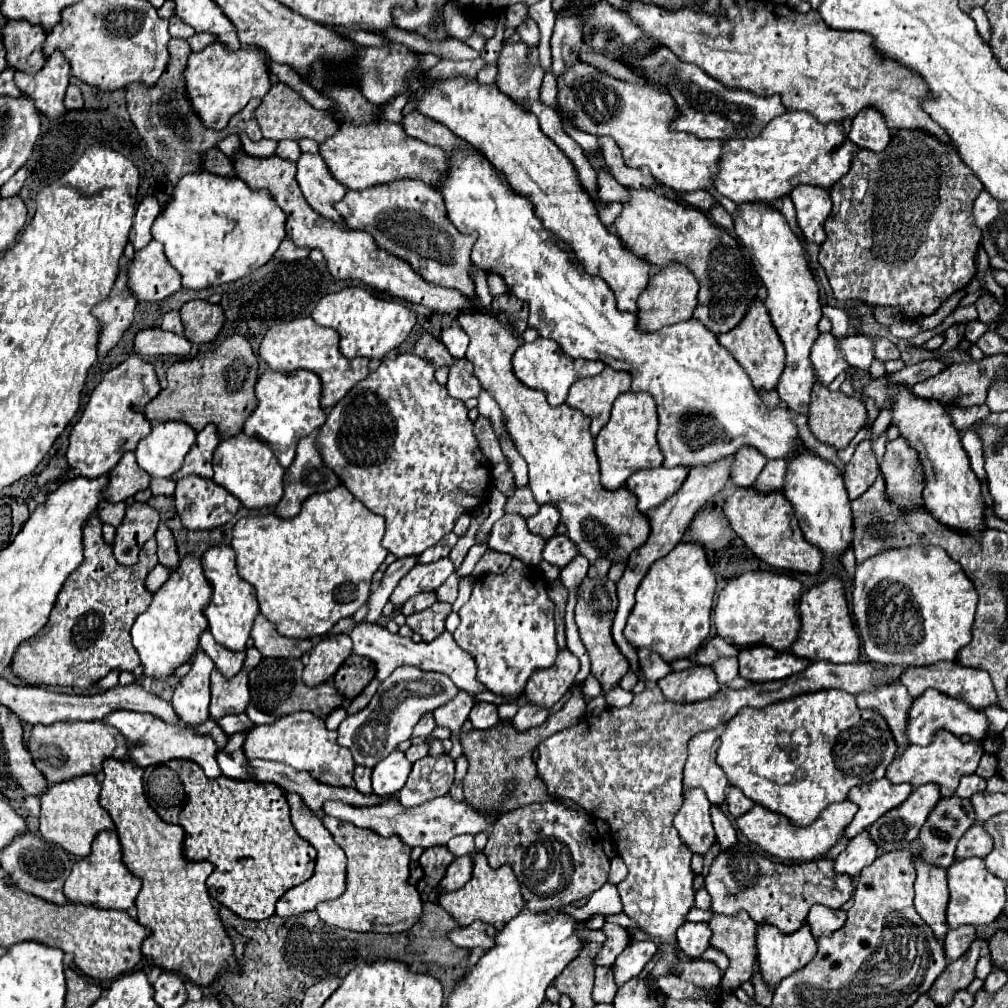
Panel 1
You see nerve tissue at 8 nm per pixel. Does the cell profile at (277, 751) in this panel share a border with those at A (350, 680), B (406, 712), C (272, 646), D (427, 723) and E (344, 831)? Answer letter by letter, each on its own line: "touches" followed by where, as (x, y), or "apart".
A: apart
B: touches (345, 748)
C: apart
D: apart
E: apart

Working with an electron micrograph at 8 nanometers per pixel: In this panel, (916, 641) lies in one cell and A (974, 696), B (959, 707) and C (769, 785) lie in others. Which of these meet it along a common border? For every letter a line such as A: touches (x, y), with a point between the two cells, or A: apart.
A: touches (932, 663)
B: apart
C: apart

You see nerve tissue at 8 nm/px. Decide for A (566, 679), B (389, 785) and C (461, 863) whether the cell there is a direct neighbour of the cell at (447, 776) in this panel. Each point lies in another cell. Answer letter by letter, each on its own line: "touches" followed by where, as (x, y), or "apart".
A: apart
B: touches (405, 780)
C: apart

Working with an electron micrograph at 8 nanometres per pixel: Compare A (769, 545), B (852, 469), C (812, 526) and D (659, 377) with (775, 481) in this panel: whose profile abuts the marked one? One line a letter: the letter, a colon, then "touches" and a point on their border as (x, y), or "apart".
A: touches (765, 493)
B: apart
C: touches (785, 475)
D: touches (777, 458)

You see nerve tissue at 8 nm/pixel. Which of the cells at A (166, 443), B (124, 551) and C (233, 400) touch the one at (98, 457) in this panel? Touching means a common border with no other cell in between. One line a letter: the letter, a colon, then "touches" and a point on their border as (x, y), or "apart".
A: touches (144, 437)
B: apart
C: touches (147, 404)

